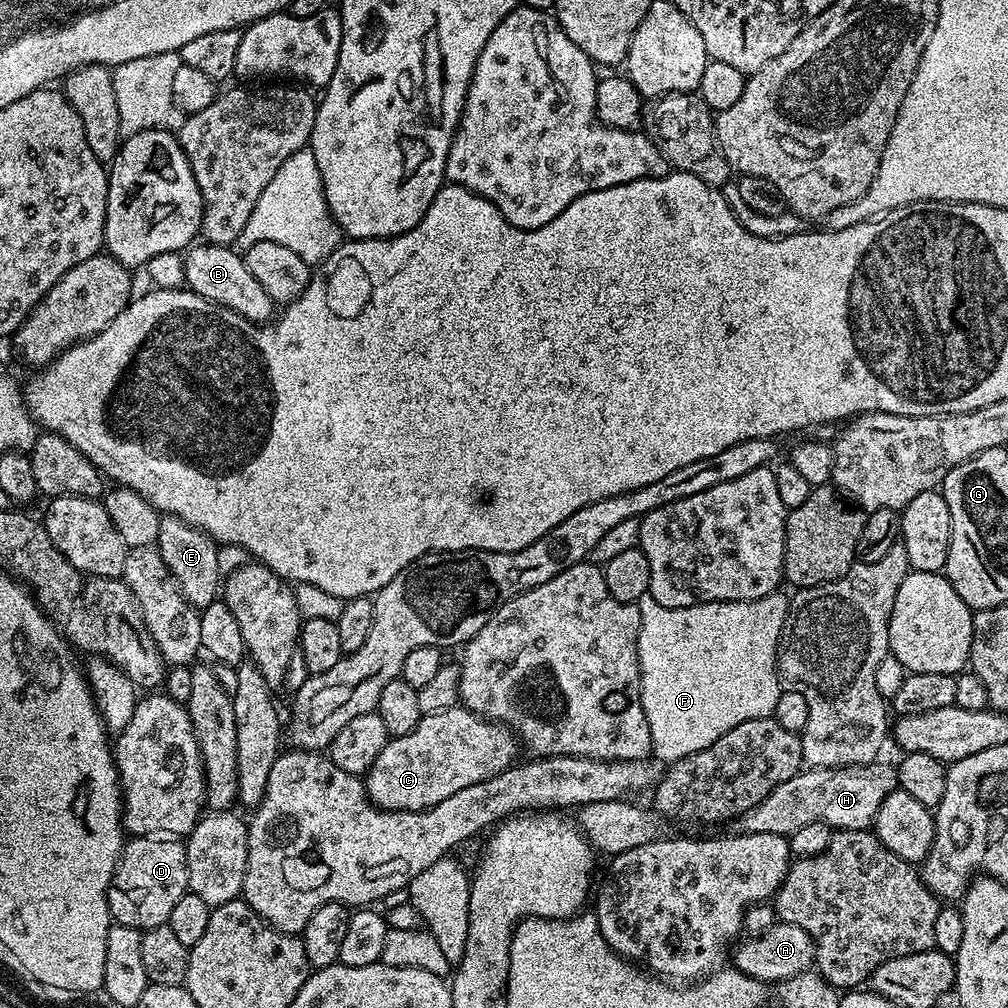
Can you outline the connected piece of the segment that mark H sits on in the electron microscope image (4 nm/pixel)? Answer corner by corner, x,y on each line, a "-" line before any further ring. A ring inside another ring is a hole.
873,762
856,764
852,768
810,768
805,767
796,776
782,782
766,795
760,805
754,806
738,820
739,831
761,832
762,834
778,834
788,838
794,830
805,828
808,824
823,824
833,830
868,830
875,825
878,810
890,793
897,791
896,774
893,765

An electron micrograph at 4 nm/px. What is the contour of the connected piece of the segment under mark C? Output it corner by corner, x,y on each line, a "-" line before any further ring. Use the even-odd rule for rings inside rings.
463,706
429,712
421,715
416,728
410,730
410,734
393,736
386,746
382,746
382,754
374,758
363,777
364,789
369,800
376,807
385,808
387,812
420,812
424,808
433,808
446,802
450,794
458,794
458,790
466,790
466,786
474,786
513,767
517,759
516,748
518,749
518,740
512,729
486,720
483,716
476,716

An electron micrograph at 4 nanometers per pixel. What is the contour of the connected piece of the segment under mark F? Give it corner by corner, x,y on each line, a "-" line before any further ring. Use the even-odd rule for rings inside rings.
777,590
766,594
762,598
743,600
742,602
719,600
718,602
695,604
685,608
661,611
659,613
661,615
660,620
641,619
640,633
636,643
636,653
640,663
640,701
642,702
642,710
646,714
646,722
650,726
650,734
652,735
651,755
653,757
657,756
660,760
666,760
665,762
686,758
688,755
718,742
718,738
722,738
728,731
734,730
739,723
751,719
771,717
782,691
780,677
776,674
776,648
780,644
780,635
788,617
789,602
789,597
787,595
783,596
782,593
783,591

